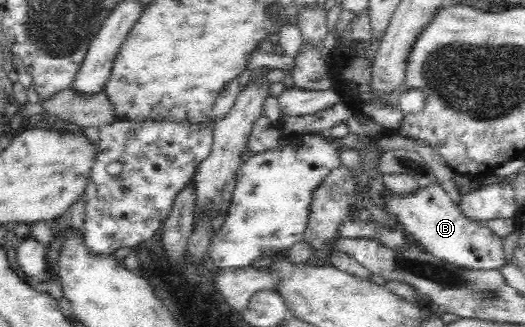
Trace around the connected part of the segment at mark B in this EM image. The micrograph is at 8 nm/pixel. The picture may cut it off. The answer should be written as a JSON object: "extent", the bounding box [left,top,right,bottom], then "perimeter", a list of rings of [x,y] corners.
{"extent":[382,180,506,270],"perimeter":[[[437,180],[425,188],[419,187],[417,193],[406,197],[397,197],[385,190],[382,200],[383,209],[394,216],[405,232],[435,258],[469,270],[495,270],[506,264],[501,237],[484,223],[467,219],[461,214],[457,204]]]}

